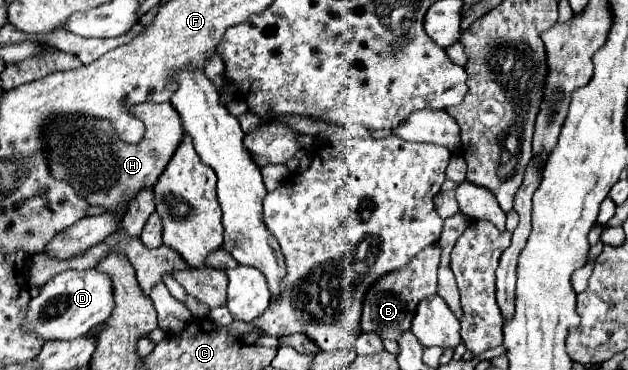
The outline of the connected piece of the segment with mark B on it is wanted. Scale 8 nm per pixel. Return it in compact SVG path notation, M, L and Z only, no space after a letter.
M428 245L418 253L418 257L410 259L410 265L406 269L396 269L394 273L388 273L366 293L366 305L362 305L362 321L360 321L360 331L362 333L378 333L382 339L392 339L398 341L404 331L410 329L416 307L420 301L426 297L436 295L436 271L438 271L438 261L440 261L440 249L438 245Z

